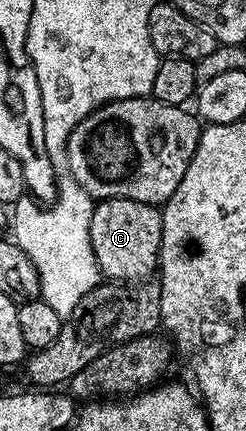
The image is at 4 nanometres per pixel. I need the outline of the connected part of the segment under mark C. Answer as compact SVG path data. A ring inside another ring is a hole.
M102 199L91 217L91 249L95 249L102 276L109 281L145 281L158 270L161 253L161 211L154 204L130 199Z

